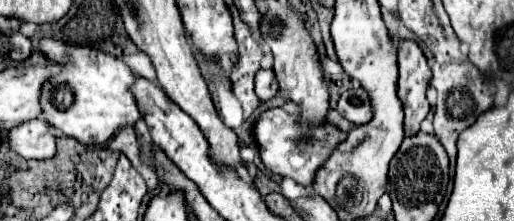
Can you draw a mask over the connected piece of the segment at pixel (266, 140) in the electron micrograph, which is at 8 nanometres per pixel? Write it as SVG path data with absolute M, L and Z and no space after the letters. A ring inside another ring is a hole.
M272 108L260 114L254 126L254 138L258 142L260 158L268 170L280 176L290 176L302 186L312 186L316 170L330 158L330 154L344 142L344 132L334 124L324 122L322 126L302 124L298 112L286 112L282 108Z

